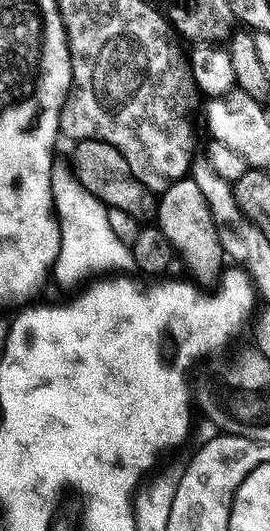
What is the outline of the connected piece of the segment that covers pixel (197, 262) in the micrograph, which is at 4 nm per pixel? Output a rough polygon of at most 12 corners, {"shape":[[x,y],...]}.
{"shape":[[194,179],[162,189],[159,235],[200,285],[225,248]]}

